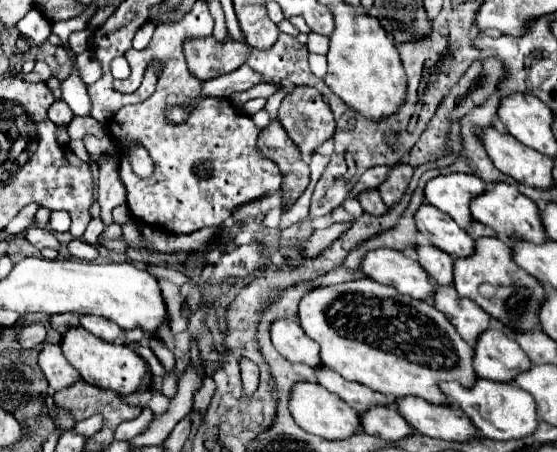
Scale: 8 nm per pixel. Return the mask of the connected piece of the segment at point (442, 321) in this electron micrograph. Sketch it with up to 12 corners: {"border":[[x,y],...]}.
{"border":[[371,278],[307,292],[321,360],[385,396],[477,380],[445,314]]}

